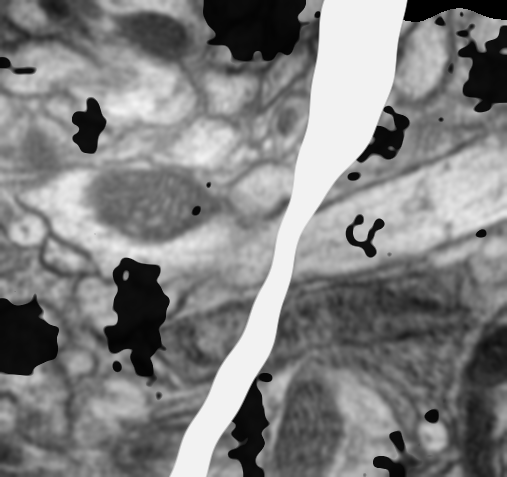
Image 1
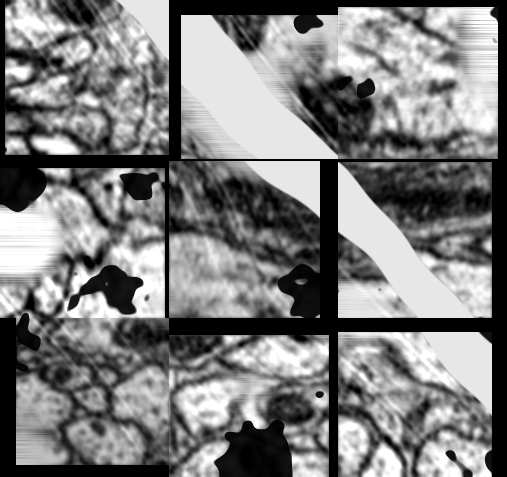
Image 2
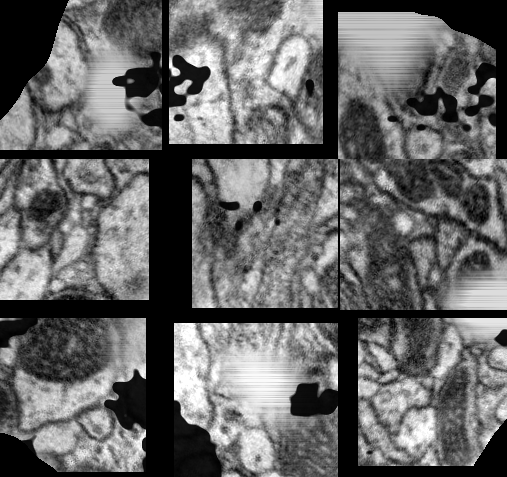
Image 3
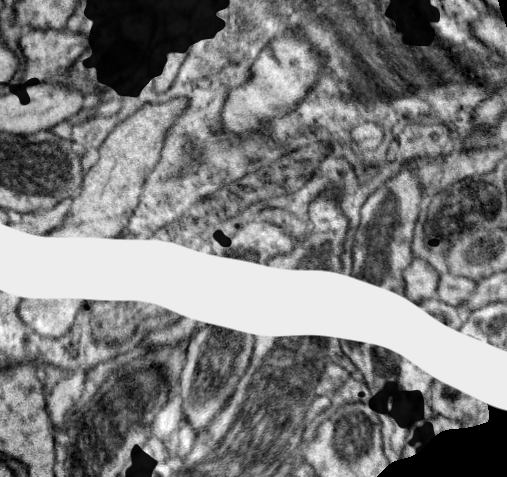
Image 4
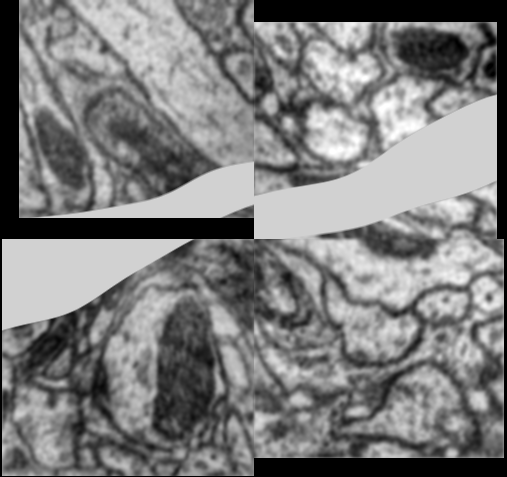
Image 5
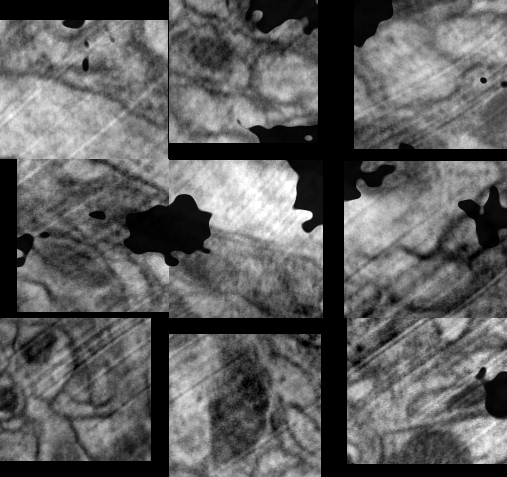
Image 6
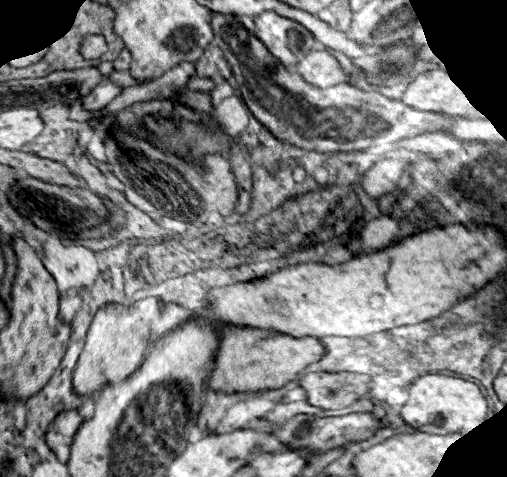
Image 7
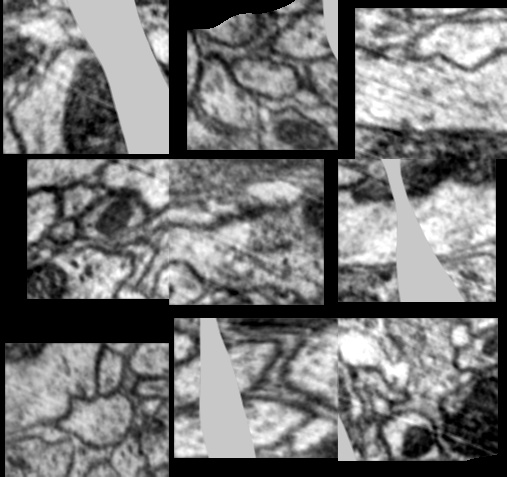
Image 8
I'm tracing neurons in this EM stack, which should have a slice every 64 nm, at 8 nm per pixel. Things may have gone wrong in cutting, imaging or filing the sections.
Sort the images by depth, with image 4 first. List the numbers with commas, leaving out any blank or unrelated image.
4, 3, 7, 1, 5, 6, 8, 2

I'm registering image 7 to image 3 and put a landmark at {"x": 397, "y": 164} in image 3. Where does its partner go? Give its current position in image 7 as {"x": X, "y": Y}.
{"x": 285, "y": 112}

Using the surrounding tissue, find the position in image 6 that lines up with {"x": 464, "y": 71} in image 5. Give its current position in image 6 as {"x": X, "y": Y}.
{"x": 463, "y": 0}

